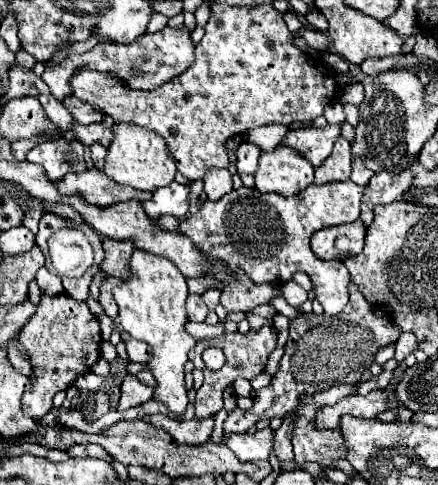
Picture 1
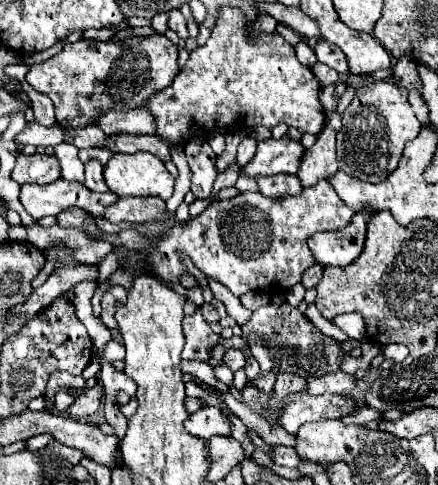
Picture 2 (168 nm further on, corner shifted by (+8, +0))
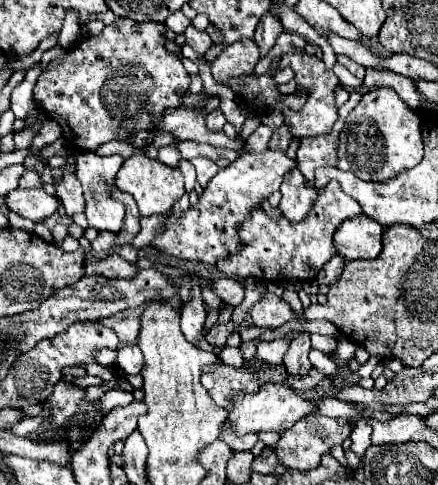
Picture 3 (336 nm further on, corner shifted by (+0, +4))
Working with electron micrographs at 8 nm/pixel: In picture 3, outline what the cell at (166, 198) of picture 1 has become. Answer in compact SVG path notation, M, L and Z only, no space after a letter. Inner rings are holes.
M78 151L74 153L76 159L76 177L82 181L84 187L84 199L86 199L86 219L90 223L90 227L98 229L98 231L120 231L122 223L124 223L124 205L110 199L108 195L108 187L103 182L115 182L115 176L124 162L122 155L110 155L110 157L98 157L92 151Z

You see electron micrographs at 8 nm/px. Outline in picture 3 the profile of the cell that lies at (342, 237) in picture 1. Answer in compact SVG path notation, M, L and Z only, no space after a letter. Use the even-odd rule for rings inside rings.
M366 215L350 217L334 233L334 247L340 257L350 259L376 259L382 251L382 225Z

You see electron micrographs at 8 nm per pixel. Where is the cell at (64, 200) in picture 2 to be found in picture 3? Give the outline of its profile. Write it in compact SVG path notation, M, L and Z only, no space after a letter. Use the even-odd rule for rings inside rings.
M30 187L30 189L14 189L6 195L8 209L20 213L22 217L32 219L34 223L40 223L42 219L54 215L60 207L60 199L54 195L48 195L42 187Z

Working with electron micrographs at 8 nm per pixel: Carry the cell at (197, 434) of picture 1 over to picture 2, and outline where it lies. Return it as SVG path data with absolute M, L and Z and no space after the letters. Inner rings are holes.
M218 407L198 409L186 421L186 431L192 433L192 435L196 435L196 437L204 437L204 439L210 439L214 435L230 437L232 435L230 427L232 427L230 419Z

